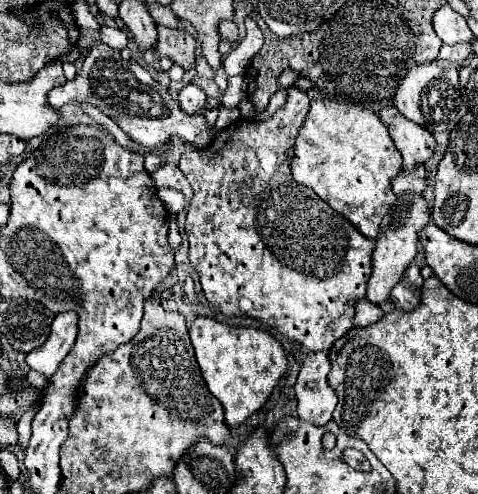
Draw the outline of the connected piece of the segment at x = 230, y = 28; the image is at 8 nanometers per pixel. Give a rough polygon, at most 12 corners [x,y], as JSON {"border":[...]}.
{"border":[[233,21],[219,23],[223,41],[237,41],[239,31]]}

